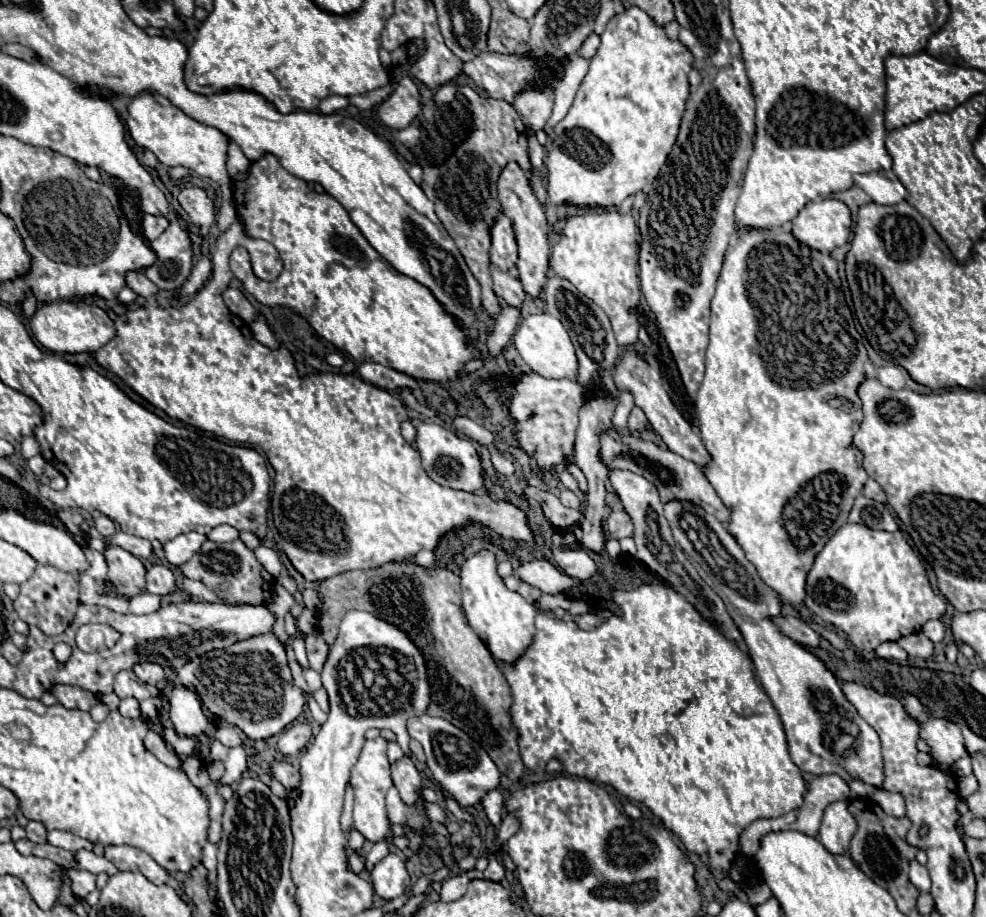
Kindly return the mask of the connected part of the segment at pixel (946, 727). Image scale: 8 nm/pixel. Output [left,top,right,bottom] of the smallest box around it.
[920,718,968,764]

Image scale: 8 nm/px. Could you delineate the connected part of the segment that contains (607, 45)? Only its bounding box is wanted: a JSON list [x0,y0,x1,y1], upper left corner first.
[546,6,694,206]

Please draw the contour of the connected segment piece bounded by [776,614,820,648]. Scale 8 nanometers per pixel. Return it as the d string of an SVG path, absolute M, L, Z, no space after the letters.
M786 614L786 616L780 616L776 620L776 624L780 626L780 630L784 630L784 634L788 634L798 644L808 646L808 648L818 648L820 646L820 636L808 624L804 624L800 618Z

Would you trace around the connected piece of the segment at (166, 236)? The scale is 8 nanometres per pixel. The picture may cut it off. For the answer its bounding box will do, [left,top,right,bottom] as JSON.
[144,218,192,292]

